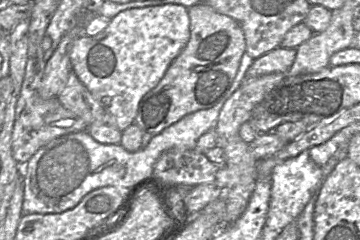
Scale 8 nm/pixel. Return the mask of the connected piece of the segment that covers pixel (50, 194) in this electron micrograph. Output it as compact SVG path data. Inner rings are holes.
M246 53L241 58L242 63L238 68L238 72L226 93L222 96L217 104L205 110L200 110L184 116L178 122L166 128L163 132L152 137L148 145L136 152L129 152L120 144L102 144L96 141L87 130L70 133L58 137L43 147L41 147L27 163L20 164L25 168L26 175L24 177L24 214L48 214L62 213L77 206L85 195L91 191L106 187L114 186L116 188L129 188L139 180L152 175L153 167L160 155L173 148L194 150L197 140L205 133L214 130L218 123L219 113L226 100L240 87L246 72L253 64L254 60Z

